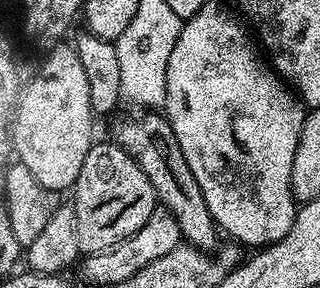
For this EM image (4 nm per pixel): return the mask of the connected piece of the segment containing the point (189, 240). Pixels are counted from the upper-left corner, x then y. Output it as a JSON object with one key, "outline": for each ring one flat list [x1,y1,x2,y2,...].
{"outline":[[147,112,141,115,145,116,133,116,130,120,118,122,115,142,127,154,131,154,139,170,147,174,147,182,151,182,158,205,169,211,175,222,179,222,182,241,200,252,212,253,218,247,219,229,211,218,211,210,207,210,203,190,199,190,199,182,195,182,191,166,187,166,187,158,183,158,183,150,179,150,179,138,175,138,175,130,171,130,168,120,160,113]]}

